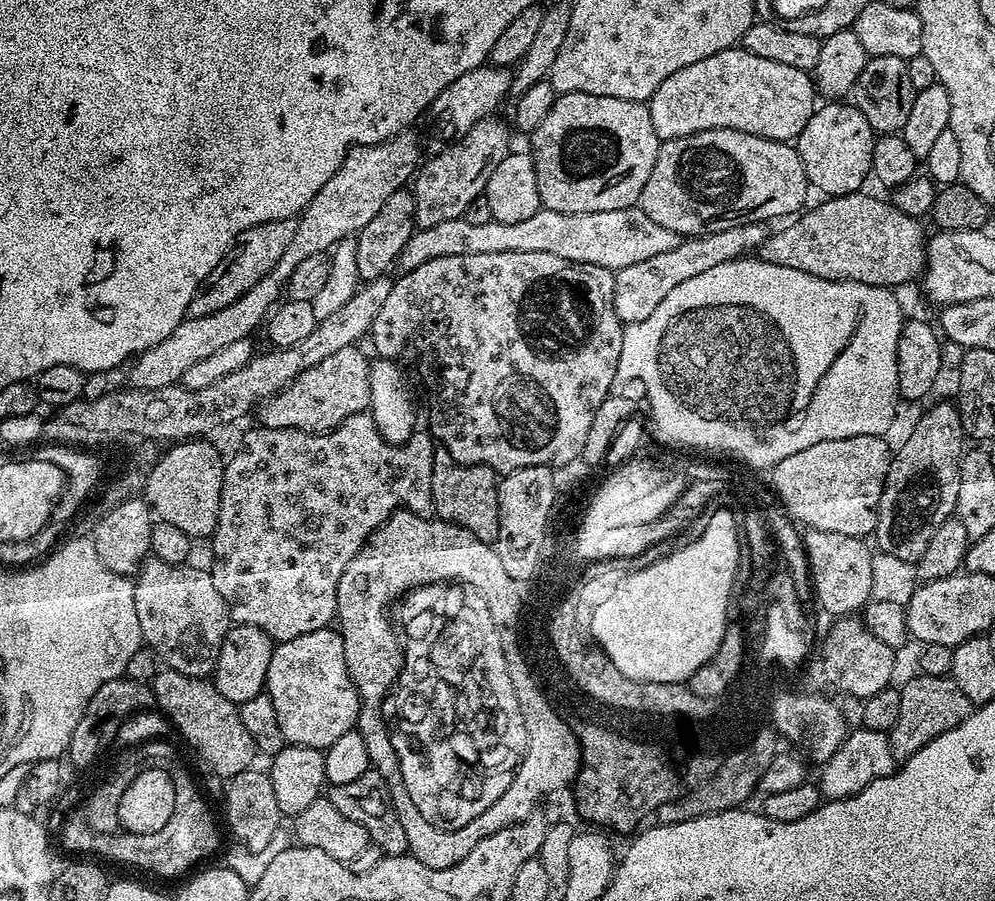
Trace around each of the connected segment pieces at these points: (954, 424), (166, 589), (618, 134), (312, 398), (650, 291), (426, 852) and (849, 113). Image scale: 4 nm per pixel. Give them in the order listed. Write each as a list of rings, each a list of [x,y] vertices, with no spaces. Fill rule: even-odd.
[[[952,403],[936,404],[928,409],[915,424],[906,440],[900,448],[893,453],[891,470],[888,471],[885,492],[890,494],[890,502],[898,502],[902,486],[908,482],[908,478],[914,474],[918,478],[918,470],[922,466],[930,466],[934,460],[938,460],[938,476],[942,482],[942,500],[948,498],[948,502],[957,502],[958,478],[960,462],[962,461],[964,446],[963,428],[959,409]]]
[[[155,558],[145,560],[134,580],[134,610],[138,610],[141,637],[155,649],[169,669],[188,676],[208,678],[216,671],[220,647],[230,627],[230,617],[222,594],[218,594],[218,586],[214,586],[211,571],[204,569],[203,572],[192,567],[188,564],[167,564]]]
[[[585,92],[557,95],[554,106],[550,106],[550,114],[542,118],[540,125],[530,134],[530,140],[530,155],[536,163],[540,203],[550,210],[566,214],[594,214],[633,207],[646,186],[646,178],[650,178],[650,170],[654,170],[662,143],[654,130],[647,103]]]
[[[353,346],[346,350],[337,350],[328,358],[322,358],[320,362],[310,365],[303,371],[297,371],[291,379],[285,383],[279,392],[275,393],[267,401],[268,420],[267,427],[270,428],[297,428],[303,432],[329,432],[331,428],[337,428],[350,414],[368,412],[370,408],[370,384],[368,369],[370,367],[369,357],[360,353],[359,347]]]
[[[760,222],[736,224],[733,228],[724,228],[721,232],[708,232],[705,236],[693,235],[693,240],[685,239],[674,250],[666,250],[666,254],[654,254],[646,262],[634,262],[634,266],[615,269],[614,275],[614,310],[621,324],[627,326],[637,324],[650,318],[658,307],[658,302],[674,286],[682,286],[686,278],[694,278],[694,274],[706,274],[706,270],[714,270],[714,266],[722,266],[731,260],[739,260],[755,253],[760,243],[770,235],[769,229]]]
[[[381,718],[377,724],[364,724],[358,729],[362,738],[366,742],[366,752],[370,754],[370,765],[382,778],[386,778],[388,791],[392,793],[392,805],[398,814],[398,822],[402,822],[402,831],[406,833],[406,842],[408,843],[407,855],[412,856],[422,866],[430,866],[434,870],[446,870],[450,866],[460,864],[462,858],[482,842],[482,838],[490,838],[503,828],[509,828],[512,824],[520,824],[523,820],[528,819],[533,812],[541,807],[542,801],[536,797],[536,766],[530,766],[523,759],[517,763],[516,777],[513,775],[508,781],[506,790],[494,800],[478,818],[466,822],[466,826],[461,828],[439,828],[434,826],[434,822],[426,822],[422,818],[422,810],[414,806],[410,794],[404,785],[404,779],[400,773],[400,763],[396,760],[396,751],[392,741],[392,732],[388,728],[388,720]]]
[[[828,102],[828,104],[823,108],[823,106],[817,107],[815,111],[813,111],[812,117],[808,120],[807,126],[802,129],[799,136],[796,137],[794,141],[794,147],[796,149],[796,153],[802,158],[802,166],[806,170],[806,174],[808,175],[809,185],[813,189],[821,188],[825,193],[823,194],[825,197],[831,198],[834,196],[845,196],[846,194],[850,194],[851,192],[859,192],[861,189],[865,187],[864,179],[869,179],[871,170],[872,170],[872,145],[874,143],[874,133],[872,131],[872,127],[870,126],[870,122],[862,113],[860,113],[856,107],[854,107],[851,103],[848,102]]]

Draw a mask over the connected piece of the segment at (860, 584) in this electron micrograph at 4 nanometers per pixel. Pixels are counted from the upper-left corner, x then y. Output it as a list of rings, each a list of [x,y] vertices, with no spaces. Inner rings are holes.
[[[808,528],[803,533],[805,554],[808,556],[808,570],[811,576],[810,588],[816,591],[816,600],[828,612],[836,614],[856,614],[873,599],[871,562],[874,555],[873,549],[868,549],[863,539],[850,534],[834,534],[826,530]]]

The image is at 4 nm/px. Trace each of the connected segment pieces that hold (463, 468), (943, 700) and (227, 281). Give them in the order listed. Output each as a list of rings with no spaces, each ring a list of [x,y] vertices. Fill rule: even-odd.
[[[442,447],[434,454],[432,503],[443,519],[470,530],[481,544],[492,544],[498,538],[498,474],[481,464],[459,464]]]
[[[915,675],[905,684],[899,685],[902,707],[898,709],[898,722],[894,722],[892,731],[888,733],[892,755],[900,762],[908,760],[915,752],[922,750],[922,746],[934,742],[934,738],[946,734],[946,730],[954,730],[954,726],[966,722],[966,718],[970,718],[974,710],[970,698],[962,694],[958,682],[954,682],[951,675]]]
[[[289,218],[262,222],[250,226],[250,230],[242,230],[222,258],[222,262],[218,262],[218,266],[214,266],[210,274],[206,274],[194,298],[190,298],[188,316],[209,316],[222,310],[222,306],[230,306],[230,302],[242,298],[242,294],[246,294],[254,286],[254,282],[265,276],[276,265],[278,258],[286,254],[286,246],[290,246],[290,242],[294,239],[295,229],[296,220]]]

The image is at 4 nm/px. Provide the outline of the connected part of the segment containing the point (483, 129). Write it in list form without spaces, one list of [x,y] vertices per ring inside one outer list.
[[[495,115],[485,116],[470,126],[465,136],[451,141],[444,146],[448,148],[421,163],[414,177],[414,195],[419,208],[416,213],[417,229],[438,226],[438,222],[450,222],[464,213],[474,198],[484,195],[490,174],[494,174],[494,166],[498,166],[498,162],[502,162],[513,147],[507,126],[496,119]]]

